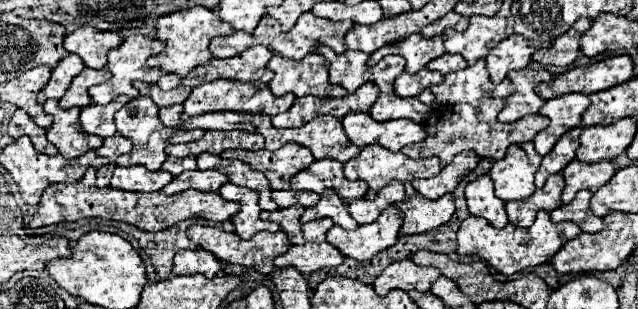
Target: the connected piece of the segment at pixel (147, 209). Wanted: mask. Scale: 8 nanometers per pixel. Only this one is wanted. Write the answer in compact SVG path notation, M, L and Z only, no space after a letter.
M94 168L86 170L86 176L74 184L52 184L44 190L38 210L30 220L32 228L40 228L40 226L48 226L48 224L58 224L64 220L80 220L80 218L110 218L110 220L122 220L128 222L140 230L148 230L148 232L158 232L158 230L166 230L170 226L174 226L180 220L186 218L206 218L212 222L224 222L228 218L232 218L238 210L240 204L238 202L228 202L222 200L222 196L218 192L198 192L198 190L186 190L180 194L164 194L164 192L122 192L116 190L112 186L108 188L98 188L94 184Z

